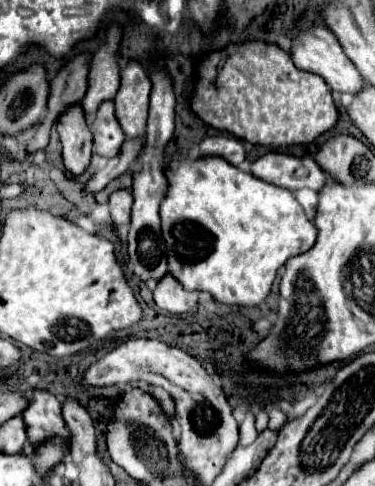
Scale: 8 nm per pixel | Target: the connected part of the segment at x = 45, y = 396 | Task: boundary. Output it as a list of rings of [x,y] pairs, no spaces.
[[[34,391],[30,395],[30,403],[24,409],[22,419],[32,445],[34,441],[42,441],[42,437],[50,437],[50,433],[68,433],[60,407],[62,403],[48,391]]]

